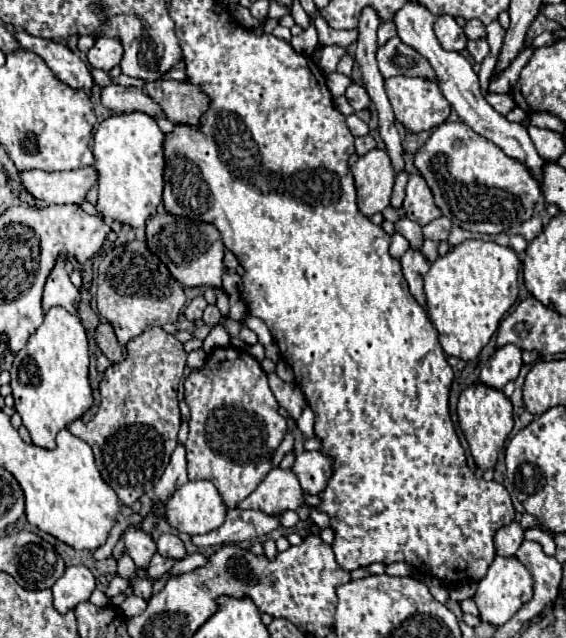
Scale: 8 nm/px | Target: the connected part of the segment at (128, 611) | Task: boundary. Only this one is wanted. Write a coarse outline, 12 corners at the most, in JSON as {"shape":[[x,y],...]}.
{"shape":[[129,596],[121,604],[127,618],[141,614],[147,606],[143,598]]}

